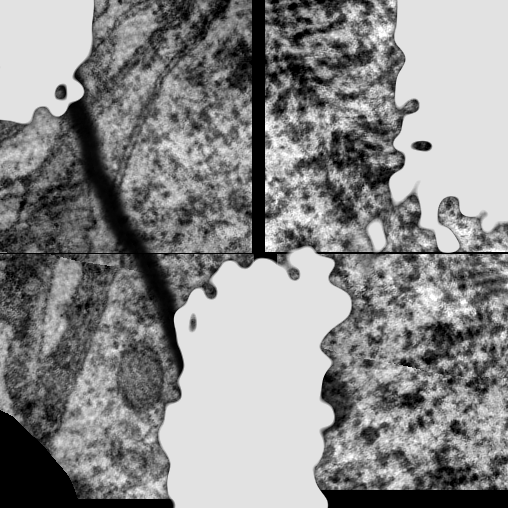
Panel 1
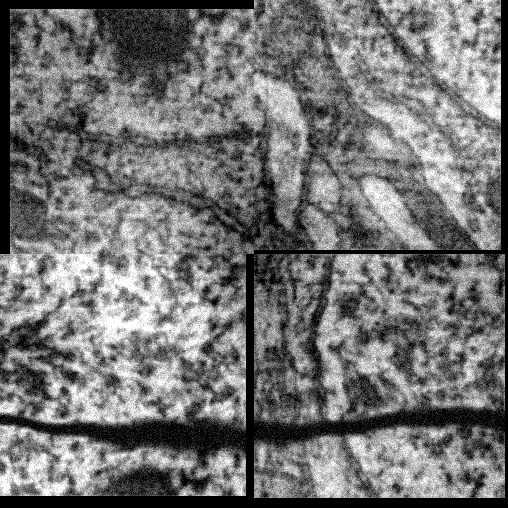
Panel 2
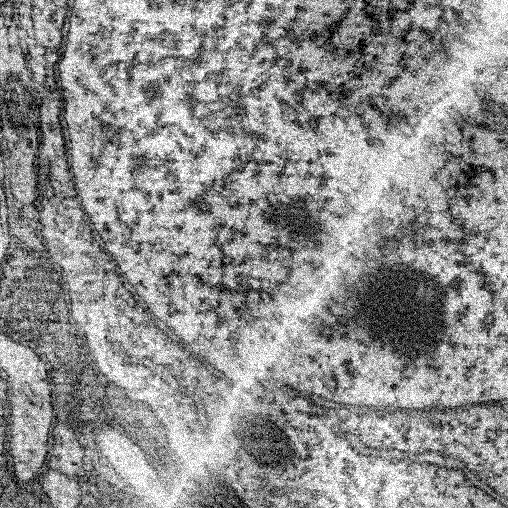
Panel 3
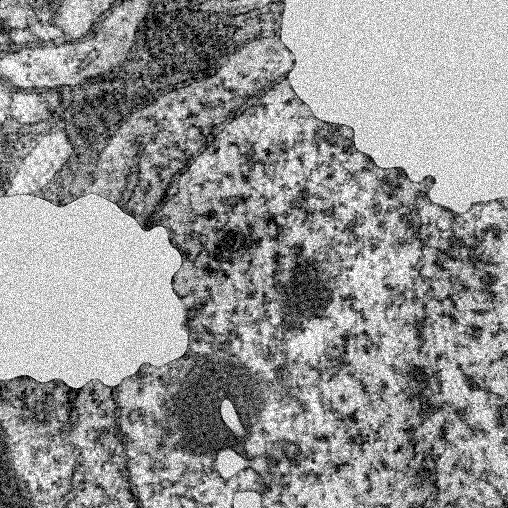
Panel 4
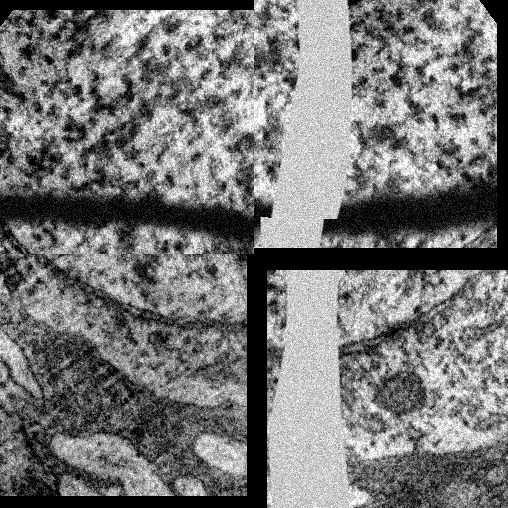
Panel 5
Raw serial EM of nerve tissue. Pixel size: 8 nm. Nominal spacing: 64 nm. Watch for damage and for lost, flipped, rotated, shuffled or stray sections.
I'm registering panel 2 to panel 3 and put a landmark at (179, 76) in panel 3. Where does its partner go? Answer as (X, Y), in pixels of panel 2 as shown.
(437, 347)

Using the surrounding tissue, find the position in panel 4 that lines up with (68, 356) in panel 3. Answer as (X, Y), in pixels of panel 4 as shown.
(130, 93)

